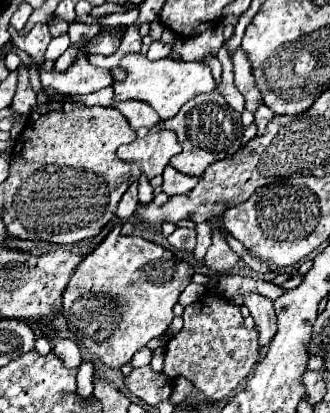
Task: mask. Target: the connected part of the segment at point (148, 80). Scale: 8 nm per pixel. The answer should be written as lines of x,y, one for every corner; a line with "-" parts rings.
127,54
121,60
121,66
127,70
127,78
125,82
113,84
115,98
145,100
161,116
161,120
173,118
189,98
199,94
209,94
221,86
219,82
215,82
211,68
201,62
183,62
183,60
171,60
171,58
147,60
143,54

